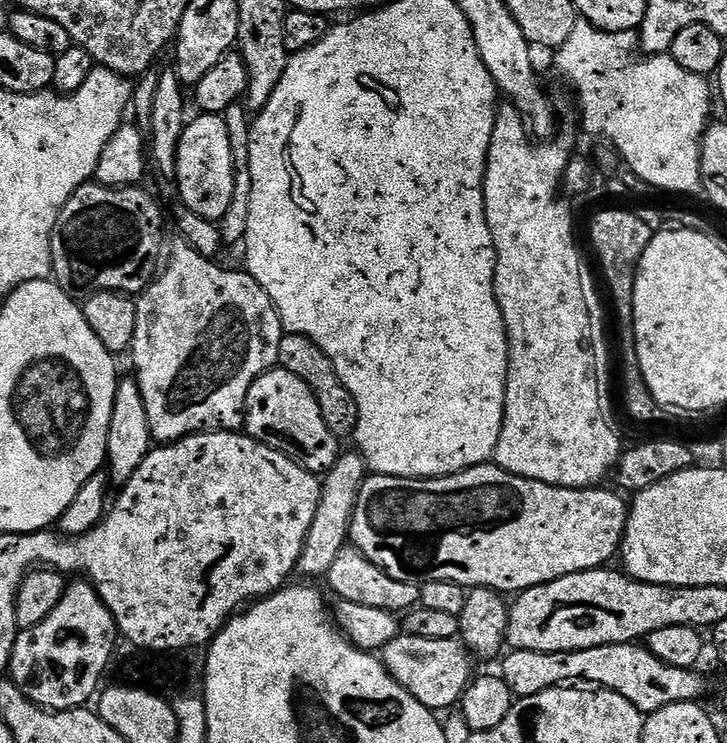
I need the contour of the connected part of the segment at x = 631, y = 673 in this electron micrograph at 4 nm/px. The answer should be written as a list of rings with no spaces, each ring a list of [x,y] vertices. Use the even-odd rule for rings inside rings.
[[[636,642],[594,646],[590,650],[577,652],[512,650],[509,653],[508,657],[503,657],[504,665],[498,668],[498,672],[516,698],[542,694],[548,688],[564,686],[569,682],[587,682],[609,692],[622,694],[622,698],[629,700],[639,712],[651,714],[671,704],[699,701],[699,696],[704,692],[704,680],[699,676],[699,671],[670,666],[654,658],[646,646]]]

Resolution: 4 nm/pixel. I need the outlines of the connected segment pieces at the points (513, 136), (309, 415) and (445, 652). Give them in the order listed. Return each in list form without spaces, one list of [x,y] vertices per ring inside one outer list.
[[[504,102],[496,109],[494,134],[490,138],[490,150],[484,175],[484,205],[486,222],[496,251],[496,297],[502,310],[502,318],[508,331],[508,381],[506,382],[506,402],[504,403],[504,421],[502,434],[494,463],[505,468],[515,476],[525,476],[527,480],[537,480],[547,484],[556,484],[559,488],[591,488],[599,485],[608,471],[617,467],[622,455],[620,436],[616,433],[616,420],[612,417],[612,396],[608,393],[608,340],[604,337],[604,308],[600,305],[600,296],[592,288],[584,288],[584,268],[580,265],[580,252],[576,249],[576,232],[572,229],[572,212],[560,201],[562,181],[567,164],[574,155],[572,144],[568,140],[553,138],[547,142],[534,142],[520,111],[510,102]]]
[[[279,366],[263,372],[250,386],[244,403],[243,431],[259,444],[271,444],[285,452],[288,457],[304,467],[308,472],[326,474],[334,466],[334,462],[342,451],[341,441],[330,434],[330,426],[326,426],[326,418],[322,418],[322,406],[318,406],[318,398],[314,398],[314,390],[298,378],[298,374],[290,374],[290,370]]]
[[[401,634],[382,650],[382,663],[388,674],[394,677],[402,688],[414,698],[418,698],[422,706],[437,714],[443,713],[443,708],[455,709],[474,679],[473,657],[459,639],[435,640]]]

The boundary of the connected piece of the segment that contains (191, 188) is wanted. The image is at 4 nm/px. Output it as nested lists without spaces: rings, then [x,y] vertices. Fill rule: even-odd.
[[[200,114],[197,120],[189,119],[184,125],[184,133],[178,142],[178,158],[176,159],[176,175],[174,183],[180,187],[180,201],[183,207],[194,210],[194,214],[202,214],[202,218],[219,222],[230,210],[230,198],[234,198],[234,173],[232,155],[230,154],[230,134],[226,132],[226,122],[220,114]]]

